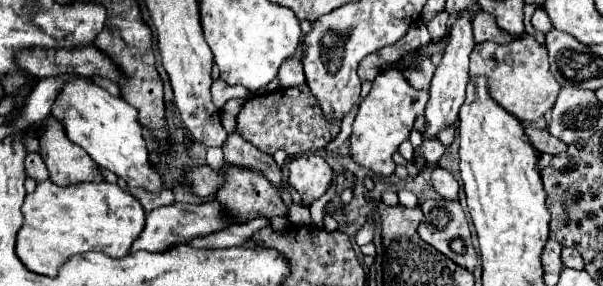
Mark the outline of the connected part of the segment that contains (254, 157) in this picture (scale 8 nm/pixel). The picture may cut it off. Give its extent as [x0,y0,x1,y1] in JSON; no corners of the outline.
[222,134,286,188]

